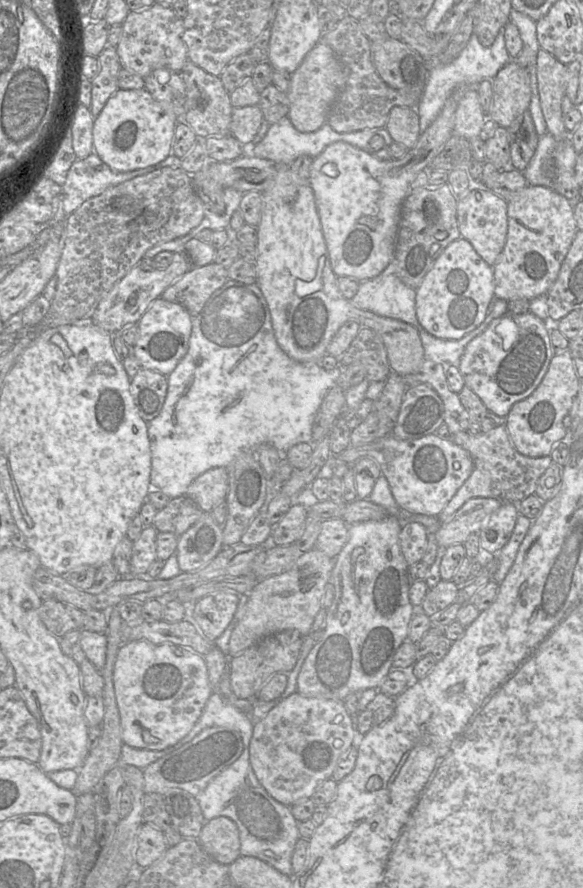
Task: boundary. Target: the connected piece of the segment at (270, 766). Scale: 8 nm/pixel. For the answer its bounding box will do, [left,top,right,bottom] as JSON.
[250,691,356,806]

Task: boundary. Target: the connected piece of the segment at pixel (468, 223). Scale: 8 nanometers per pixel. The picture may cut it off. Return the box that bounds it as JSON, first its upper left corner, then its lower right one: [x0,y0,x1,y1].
[457,182,508,267]

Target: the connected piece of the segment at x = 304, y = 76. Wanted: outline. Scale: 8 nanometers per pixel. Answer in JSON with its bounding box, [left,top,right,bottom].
[288,41,348,133]

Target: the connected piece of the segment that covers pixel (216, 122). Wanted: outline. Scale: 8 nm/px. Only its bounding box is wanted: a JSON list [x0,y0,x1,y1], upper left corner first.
[179,60,233,138]

